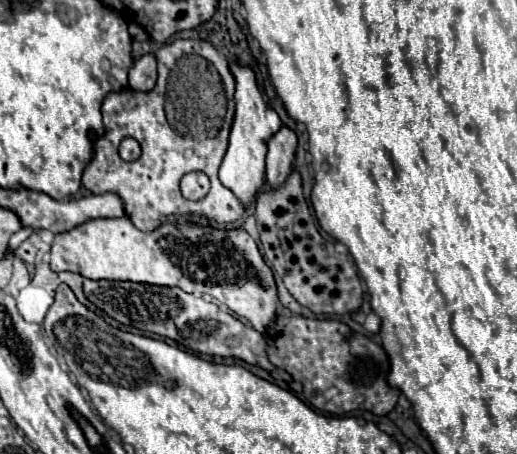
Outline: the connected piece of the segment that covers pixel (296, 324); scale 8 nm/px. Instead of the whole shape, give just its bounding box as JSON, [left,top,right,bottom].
[266,315,398,415]

